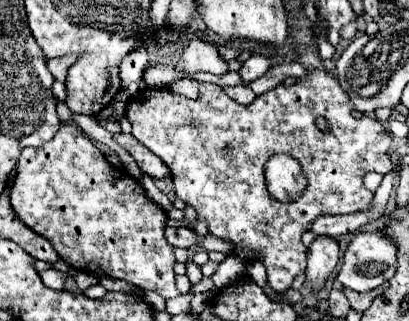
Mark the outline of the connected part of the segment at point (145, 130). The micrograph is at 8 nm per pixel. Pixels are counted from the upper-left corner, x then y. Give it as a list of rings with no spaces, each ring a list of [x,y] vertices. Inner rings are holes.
[[[315,70],[297,80],[293,86],[281,84],[257,96],[249,106],[237,104],[219,86],[207,82],[199,86],[197,100],[175,94],[167,86],[143,88],[133,98],[129,98],[125,118],[133,124],[133,136],[169,166],[177,198],[185,204],[191,204],[197,216],[207,220],[211,234],[235,244],[235,248],[255,250],[267,268],[269,286],[277,292],[283,292],[291,288],[291,282],[299,272],[305,272],[307,248],[301,244],[301,236],[311,230],[313,220],[325,214],[343,216],[367,210],[367,206],[373,202],[373,192],[365,188],[363,176],[367,172],[385,176],[393,170],[393,164],[387,156],[391,136],[385,126],[373,118],[355,120],[351,116],[351,110],[353,102],[341,90],[339,82],[335,82],[329,72]],[[319,116],[325,116],[329,126],[327,132],[317,128],[315,120]],[[279,152],[297,158],[309,182],[303,196],[293,204],[275,202],[263,186],[263,166],[273,154]]]

